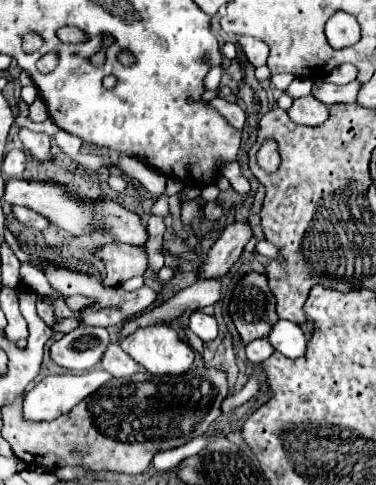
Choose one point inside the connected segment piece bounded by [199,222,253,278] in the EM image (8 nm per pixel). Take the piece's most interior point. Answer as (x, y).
(226, 250)

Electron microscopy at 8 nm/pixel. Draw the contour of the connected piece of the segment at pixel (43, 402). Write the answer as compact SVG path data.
M101 368L83 372L83 374L55 374L55 376L47 376L39 384L35 384L33 390L29 390L25 394L25 400L23 400L23 418L29 420L29 422L55 420L57 416L69 412L83 398L87 398L91 392L95 392L109 378L111 378L111 374L105 372L105 370L101 370Z

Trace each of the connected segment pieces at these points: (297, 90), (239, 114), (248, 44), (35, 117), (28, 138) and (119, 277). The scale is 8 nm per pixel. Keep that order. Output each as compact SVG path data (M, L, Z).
M296 77L287 88L286 93L294 99L298 99L309 95L312 91L312 86L313 84L310 78Z
M213 98L207 105L211 108L215 108L233 128L237 128L237 130L243 128L243 124L245 124L245 112L243 112L237 104L227 102L227 100L223 100L223 98Z
M239 36L239 46L245 54L245 58L253 64L253 66L263 66L269 54L269 48L263 40L253 38L253 36Z
M39 94L39 96L37 96L37 100L31 104L29 118L31 118L33 122L43 122L43 120L47 120L47 118L49 118L49 112L47 112L47 106L45 106L45 102L43 102L41 94Z
M21 130L19 138L23 142L25 152L29 152L39 164L47 164L53 160L51 156L51 138L41 132L31 132L31 130Z
M114 241L95 252L105 262L105 286L121 286L133 276L145 272L147 252L129 244Z

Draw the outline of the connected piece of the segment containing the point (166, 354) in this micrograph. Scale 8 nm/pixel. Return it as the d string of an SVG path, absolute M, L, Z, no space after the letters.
M167 324L139 328L137 332L133 332L121 342L121 348L153 376L183 376L191 368L193 358L195 358L195 352L187 344L183 344L177 332Z

